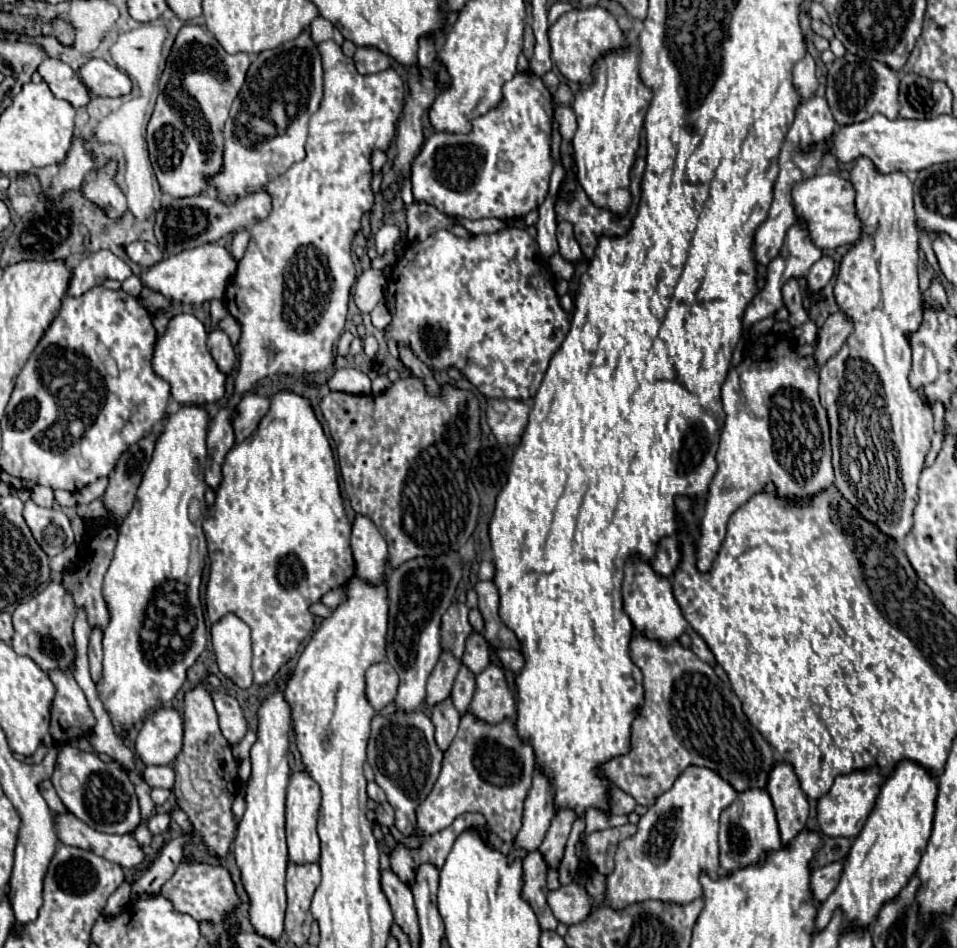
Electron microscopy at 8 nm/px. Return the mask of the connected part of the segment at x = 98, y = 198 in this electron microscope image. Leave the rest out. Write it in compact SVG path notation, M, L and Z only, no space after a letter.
M109 162L107 166L103 166L97 172L97 180L91 184L83 186L85 196L103 206L103 210L111 216L111 218L119 218L125 210L127 210L127 202L123 192L117 188L117 184L113 182L113 174L117 170L117 162Z

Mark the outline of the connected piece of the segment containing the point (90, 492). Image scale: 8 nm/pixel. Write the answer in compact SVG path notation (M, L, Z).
M99 478L97 482L93 482L93 484L85 486L83 490L75 492L75 498L77 498L77 502L79 502L79 504L89 504L89 502L93 502L93 500L101 498L107 486L108 478Z

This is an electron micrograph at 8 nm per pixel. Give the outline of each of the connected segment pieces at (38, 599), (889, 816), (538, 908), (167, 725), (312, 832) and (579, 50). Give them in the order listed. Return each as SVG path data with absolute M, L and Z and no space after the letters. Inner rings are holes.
M51 580L49 586L39 592L29 602L19 604L13 610L13 626L15 634L11 646L17 654L31 658L41 670L69 670L75 672L75 648L73 648L73 618L77 606L73 602L71 592L59 582Z
M913 760L897 762L893 772L889 774L889 778L881 786L881 794L877 798L875 810L869 814L863 830L855 838L855 842L853 842L853 846L845 858L845 870L841 874L837 888L819 906L817 930L823 930L829 924L835 908L843 910L845 920L847 920L845 922L847 928L867 928L877 918L879 908L899 894L899 890L915 874L915 868L917 868L917 864L925 852L925 846L929 842L931 826L933 826L933 814L935 814L935 798L937 798L937 778L927 768L923 768L921 764L917 764Z
M539 850L527 852L523 858L523 876L525 876L525 886L523 886L523 898L529 900L533 906L541 930L555 930L557 928L557 918L547 906L547 862Z
M159 708L143 722L135 740L135 754L143 764L167 766L181 752L183 718L175 708Z
M291 774L287 786L287 846L289 846L289 860L297 864L305 862L319 862L319 838L317 838L317 814L321 804L321 792L317 782L305 774Z
M575 8L559 16L559 20L549 26L549 42L551 58L559 64L559 72L571 82L585 84L589 82L589 66L593 66L593 58L597 58L601 50L609 50L609 46L621 46L621 28L605 8Z

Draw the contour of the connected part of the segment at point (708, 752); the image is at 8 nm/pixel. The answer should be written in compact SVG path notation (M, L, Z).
M633 632L629 644L631 660L643 672L643 706L637 708L637 716L631 726L631 750L623 756L615 756L607 760L601 770L603 774L619 786L623 792L631 794L637 804L651 806L659 794L673 786L677 774L685 770L685 766L705 766L717 770L737 792L747 788L765 788L769 770L775 764L771 746L759 734L757 728L751 726L747 716L741 710L741 702L721 678L717 678L715 670L701 662L691 648L683 648L679 642L659 644L657 640L649 640L641 632Z

